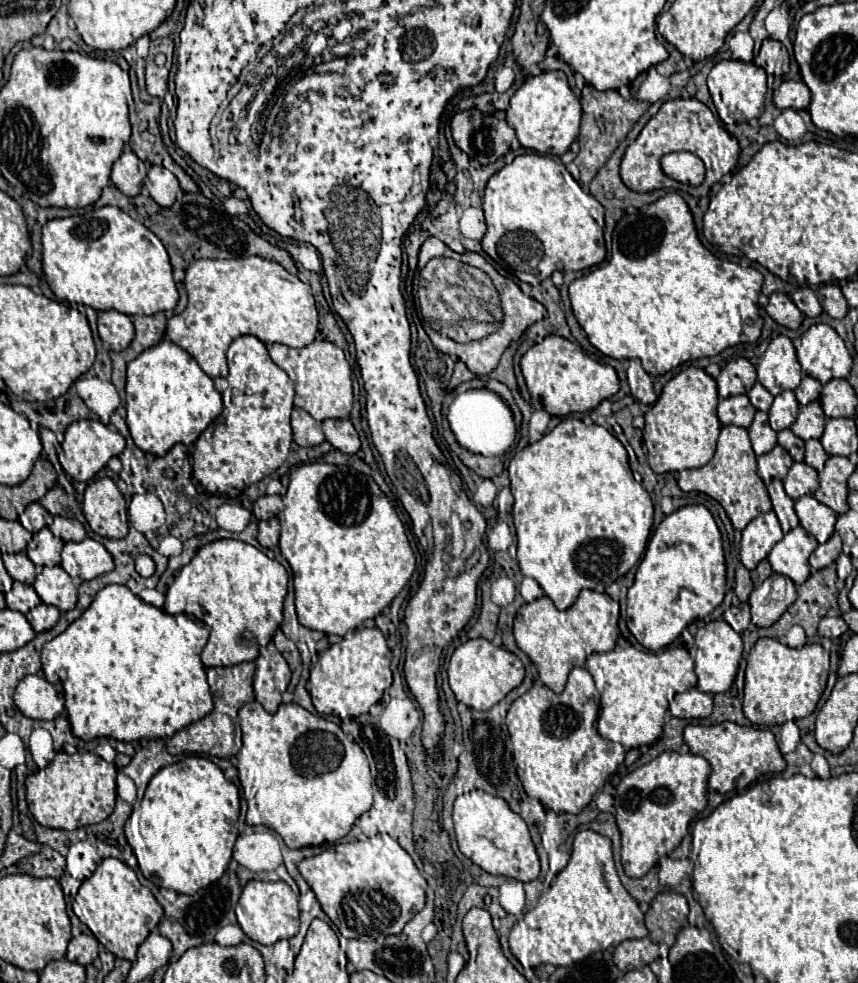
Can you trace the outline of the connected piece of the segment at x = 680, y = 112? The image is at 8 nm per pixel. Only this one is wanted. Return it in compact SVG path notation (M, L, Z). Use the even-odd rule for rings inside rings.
M676 98L676 100L664 102L660 106L658 114L652 116L650 122L642 128L636 142L628 146L628 150L622 158L622 164L620 164L620 174L622 174L624 184L634 192L668 188L668 190L686 190L692 196L706 196L710 192L712 184L716 184L724 174L728 174L730 170L736 168L738 156L740 156L738 140L732 134L728 134L728 130L716 120L716 116L712 114L712 110L706 104L702 104L696 98ZM680 150L696 154L706 166L706 178L698 188L672 180L660 168L660 160L664 154L680 152Z

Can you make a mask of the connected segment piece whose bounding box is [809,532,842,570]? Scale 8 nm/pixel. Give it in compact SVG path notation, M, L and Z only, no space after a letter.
M834 532L832 538L824 544L820 544L814 554L810 555L809 563L812 570L820 570L824 566L830 566L832 562L836 562L836 558L842 554L842 540L840 536Z

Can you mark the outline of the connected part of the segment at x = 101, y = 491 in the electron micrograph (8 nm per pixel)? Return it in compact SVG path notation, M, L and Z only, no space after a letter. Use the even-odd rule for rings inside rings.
M110 478L88 484L82 502L84 518L102 538L124 538L128 534L126 502Z

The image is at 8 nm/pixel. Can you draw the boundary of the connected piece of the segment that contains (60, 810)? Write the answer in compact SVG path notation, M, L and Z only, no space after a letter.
M56 752L48 768L26 778L26 800L32 816L48 828L76 830L108 818L116 800L116 766L92 752Z

